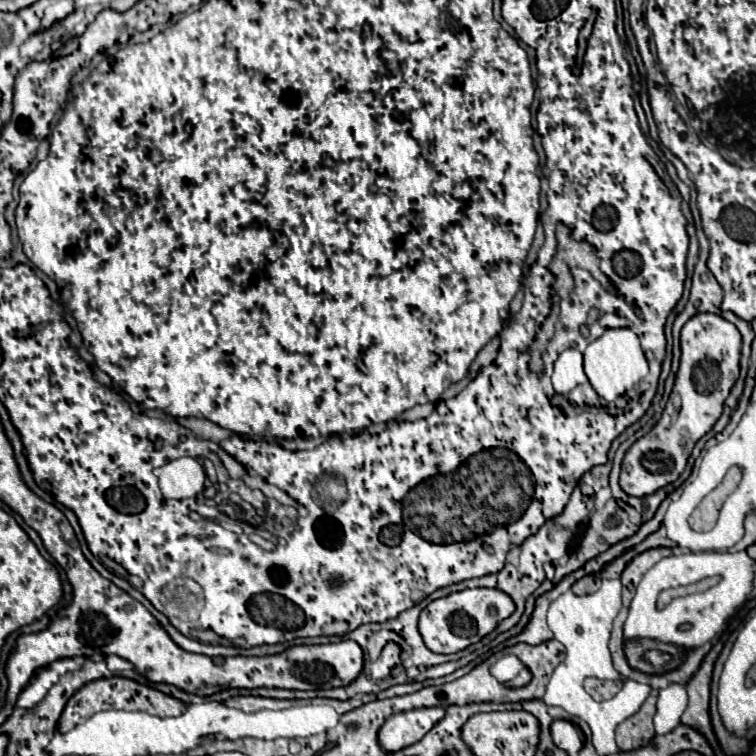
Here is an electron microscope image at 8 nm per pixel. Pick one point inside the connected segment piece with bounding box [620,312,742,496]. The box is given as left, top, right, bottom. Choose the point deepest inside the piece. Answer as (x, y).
(708, 368)

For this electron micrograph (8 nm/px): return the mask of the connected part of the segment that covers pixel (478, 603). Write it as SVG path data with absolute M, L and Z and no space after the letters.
M466 588L460 592L452 592L444 598L432 600L420 612L418 630L426 648L438 654L452 654L468 648L470 644L490 634L498 626L498 622L508 618L512 612L514 612L514 602L504 592L492 588Z

